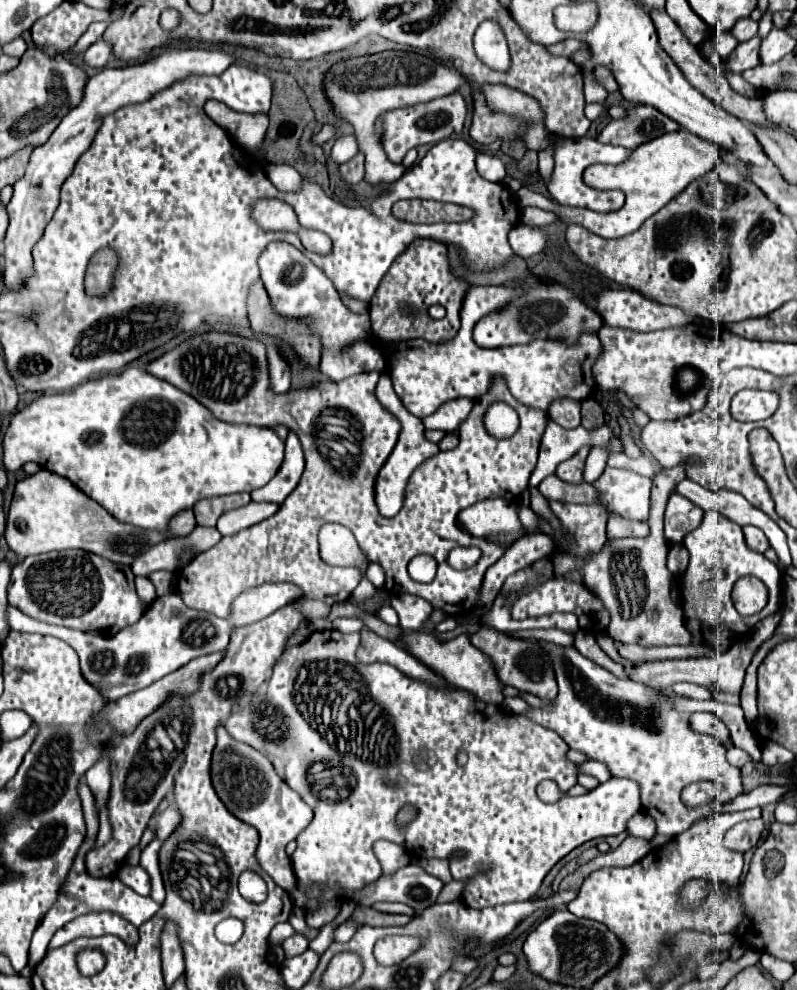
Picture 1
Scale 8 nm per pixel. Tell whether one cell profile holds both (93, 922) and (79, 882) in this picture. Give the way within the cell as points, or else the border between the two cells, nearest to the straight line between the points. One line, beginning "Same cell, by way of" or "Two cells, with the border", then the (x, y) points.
Two cells, with the border (48, 950), (52, 937), (66, 923), (88, 913), (109, 911), (119, 915), (122, 919), (138, 928)

